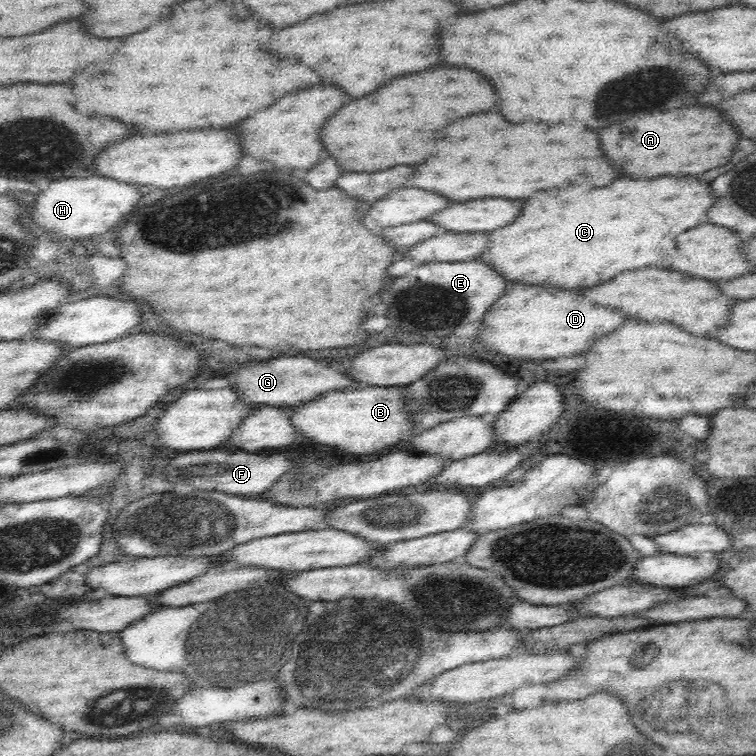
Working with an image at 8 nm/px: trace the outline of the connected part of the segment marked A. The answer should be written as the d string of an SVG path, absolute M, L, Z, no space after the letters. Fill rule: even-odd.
M690 106L682 110L670 110L662 114L650 114L634 120L632 128L610 126L600 132L600 142L604 154L614 166L624 170L628 178L658 178L658 176L694 176L726 164L740 140L734 134L732 123L722 112L712 108L712 112L700 114L700 106ZM690 134L696 140L690 140Z

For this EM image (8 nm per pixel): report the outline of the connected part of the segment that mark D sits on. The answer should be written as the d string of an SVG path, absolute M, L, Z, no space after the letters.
M511 282L507 284L505 294L497 299L490 310L484 314L481 322L484 330L477 339L482 340L487 348L496 350L504 356L510 356L510 358L532 358L532 360L564 358L564 356L576 356L576 354L586 352L586 348L590 348L590 344L600 340L602 336L618 330L628 320L628 315L622 311L592 306L592 302L586 300L578 289L555 288L548 284Z

